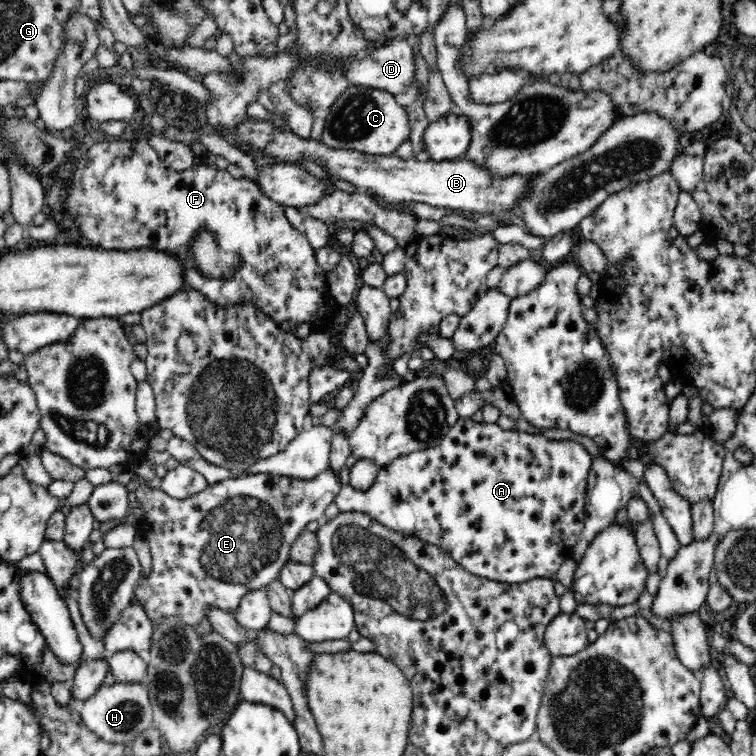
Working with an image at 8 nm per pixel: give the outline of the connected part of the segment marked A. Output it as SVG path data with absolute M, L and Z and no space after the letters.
M460 417L457 424L454 424L445 438L441 440L439 446L400 456L392 463L380 467L375 482L372 482L372 486L364 492L353 488L350 484L344 485L334 502L342 512L363 512L390 530L439 546L446 555L450 554L452 560L460 564L464 571L485 579L505 583L523 583L535 578L548 579L560 569L566 560L573 559L574 546L584 528L585 496L592 464L593 457L590 452L582 444L573 442L571 439L555 440L518 430L502 430L497 423L477 422L472 418Z

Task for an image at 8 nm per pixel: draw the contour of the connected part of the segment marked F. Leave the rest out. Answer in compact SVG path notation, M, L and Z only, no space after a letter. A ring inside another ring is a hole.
M136 138L133 141L104 141L96 143L91 147L86 156L81 158L76 164L76 171L72 172L73 183L69 188L69 193L66 196L67 207L69 208L70 216L74 217L77 226L80 227L83 235L90 240L90 243L95 248L105 250L116 251L135 251L144 250L144 248L150 248L169 254L170 256L181 256L182 263L184 264L184 276L183 285L186 290L194 290L200 292L204 296L208 297L208 300L214 304L219 305L220 308L230 309L230 306L236 306L236 304L253 304L253 307L262 314L265 314L270 320L274 320L276 324L280 325L282 322L289 322L292 329L297 328L300 324L306 324L310 329L310 332L332 332L334 328L334 318L336 318L336 312L338 312L338 304L334 301L334 298L330 295L329 282L327 271L322 270L320 265L315 259L314 247L310 244L307 236L302 232L302 229L296 229L289 222L286 216L286 207L281 204L272 202L269 198L266 198L261 190L256 186L256 183L245 176L240 179L236 179L226 171L226 169L220 169L211 160L207 160L201 165L192 165L183 171L176 171L170 168L159 157L159 154L149 145L147 140ZM222 250L228 250L228 252L234 252L240 260L242 260L242 266L236 270L234 274L234 268L230 264L226 264L224 260L220 260L220 252Z

